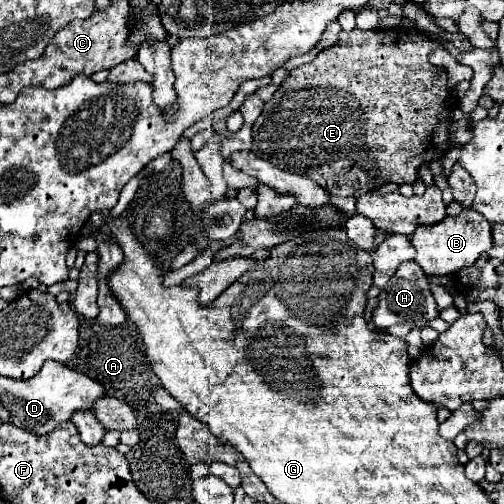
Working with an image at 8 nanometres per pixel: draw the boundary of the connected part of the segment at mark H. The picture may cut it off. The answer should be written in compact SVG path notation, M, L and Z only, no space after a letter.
M403 262L395 276L387 282L387 286L381 290L379 294L379 304L373 310L373 324L379 330L387 330L393 324L403 324L403 322L411 322L411 326L415 328L423 328L425 322L433 320L439 316L437 304L433 300L431 288L429 288L429 278L423 272L421 266L417 266L417 262Z

